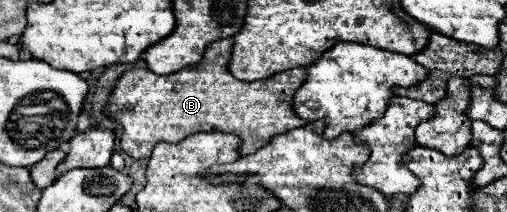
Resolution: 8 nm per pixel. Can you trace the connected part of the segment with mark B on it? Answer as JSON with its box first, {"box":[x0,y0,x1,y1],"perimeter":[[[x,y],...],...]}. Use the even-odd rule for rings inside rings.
{"box":[110,39,308,159],"perimeter":[[[222,39],[208,45],[204,59],[198,65],[184,67],[172,75],[156,75],[150,69],[126,71],[116,89],[110,95],[110,117],[124,125],[124,137],[120,139],[122,149],[134,159],[150,159],[156,143],[178,143],[200,131],[224,131],[238,133],[242,137],[242,155],[256,153],[268,145],[276,135],[298,129],[308,121],[294,113],[294,93],[306,81],[306,69],[296,67],[262,81],[246,83],[230,75],[228,61],[232,55],[234,39]],[[126,95],[126,109],[124,107]]]}

